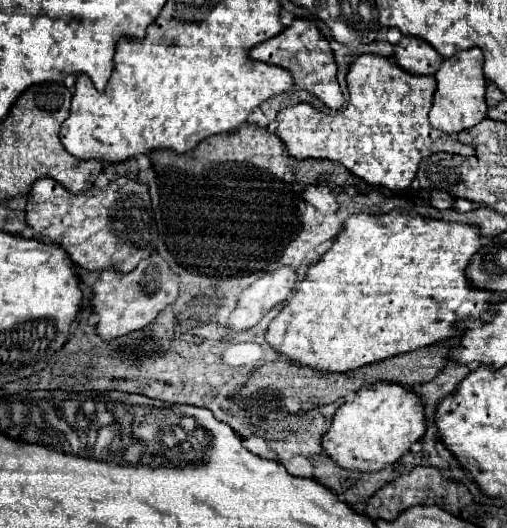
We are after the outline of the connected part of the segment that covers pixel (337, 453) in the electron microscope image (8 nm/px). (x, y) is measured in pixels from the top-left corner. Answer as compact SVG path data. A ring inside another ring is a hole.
M381 381L373 387L359 389L353 401L337 409L323 437L323 449L345 469L379 471L399 461L413 443L423 439L425 431L425 407L421 397L405 385Z

